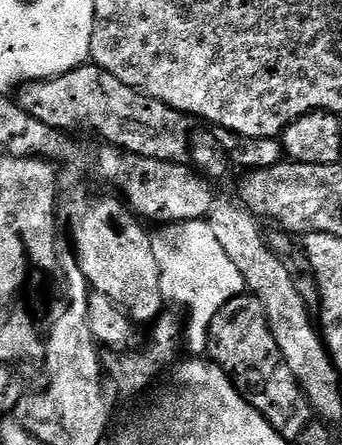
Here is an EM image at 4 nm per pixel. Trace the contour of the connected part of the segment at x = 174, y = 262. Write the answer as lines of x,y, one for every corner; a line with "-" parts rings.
205,218
200,220
192,220
191,222
175,222
173,224
167,225
165,228
153,235
154,246
156,252
156,258
159,260
159,268
162,275
160,276
160,288
162,289
162,295
167,303
175,302
178,306
183,306
186,309
186,314
184,313
184,346
188,351
191,350
191,355
202,356
207,353
208,347
210,345
210,325
212,320
216,320
216,312
220,312
220,308
224,308
224,304
228,304
228,300
232,300
236,296
247,293
246,281
244,276
240,276
240,271
237,270
236,264
232,264
232,259
229,258
228,252
224,252
223,246
220,244
220,240
216,240
216,235
212,232
212,224

